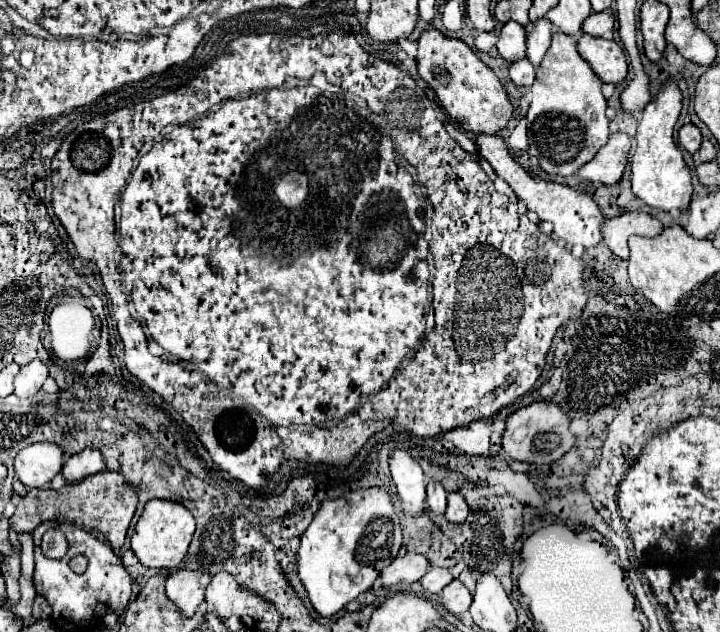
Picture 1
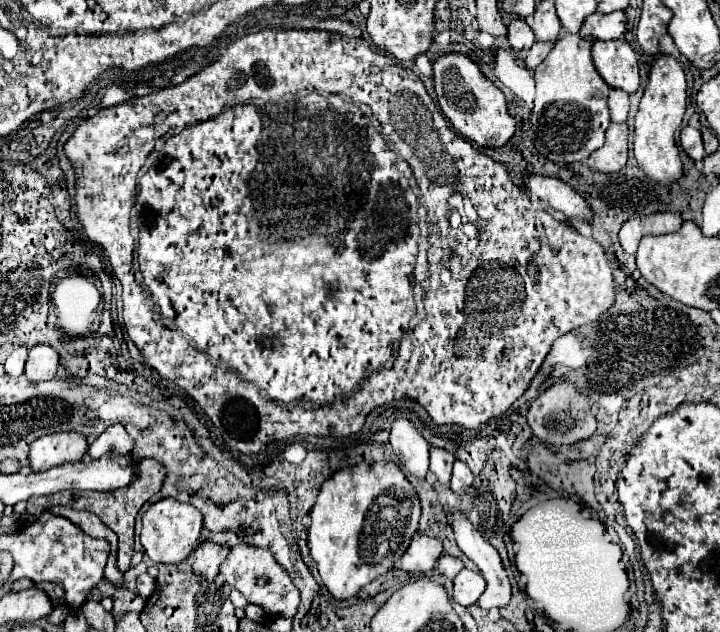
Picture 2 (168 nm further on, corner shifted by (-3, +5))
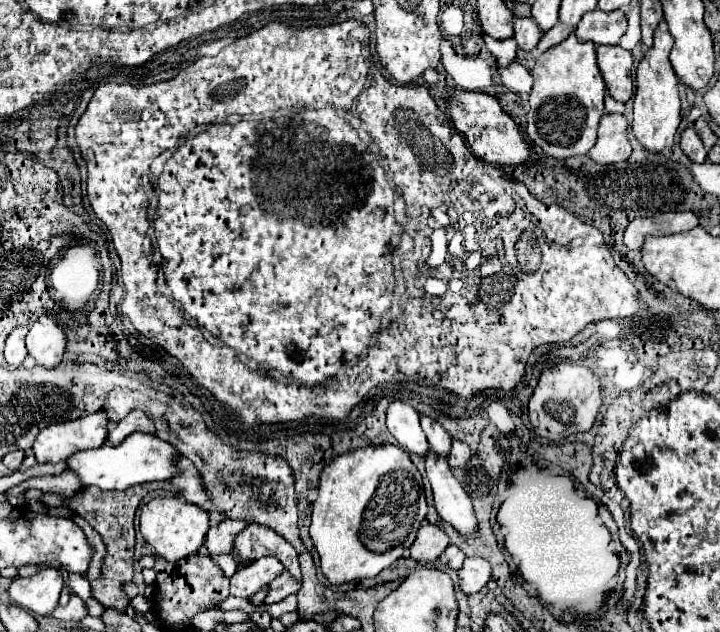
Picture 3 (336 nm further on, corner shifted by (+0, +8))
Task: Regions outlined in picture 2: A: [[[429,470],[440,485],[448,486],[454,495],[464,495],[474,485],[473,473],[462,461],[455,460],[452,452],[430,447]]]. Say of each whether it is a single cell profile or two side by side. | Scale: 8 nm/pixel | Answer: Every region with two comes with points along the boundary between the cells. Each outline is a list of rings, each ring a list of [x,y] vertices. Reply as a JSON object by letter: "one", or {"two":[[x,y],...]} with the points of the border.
{"A":{"two":[[456,460],[451,467],[449,485]]}}

